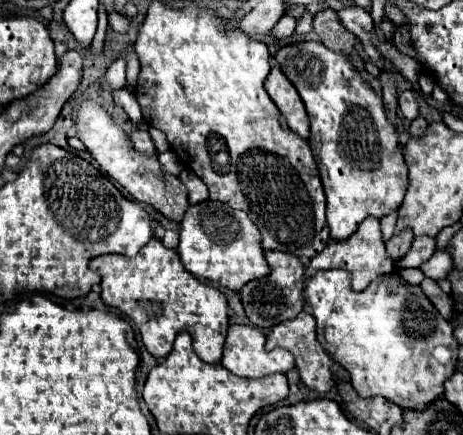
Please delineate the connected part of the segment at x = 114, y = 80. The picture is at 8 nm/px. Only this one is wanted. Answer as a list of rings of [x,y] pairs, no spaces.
[[[127,44],[121,52],[121,56],[117,58],[117,62],[111,64],[111,68],[107,70],[107,74],[103,76],[103,82],[101,82],[101,88],[107,88],[107,90],[119,90],[125,86],[125,56],[129,52],[131,44]]]

